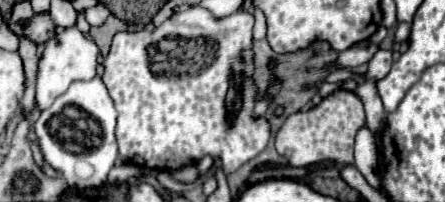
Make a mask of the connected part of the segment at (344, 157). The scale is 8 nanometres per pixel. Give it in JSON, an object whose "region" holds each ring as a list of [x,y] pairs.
{"region":[[[337,89],[321,99],[319,105],[309,111],[297,111],[287,117],[285,125],[275,135],[275,147],[291,167],[305,167],[321,161],[335,161],[341,165],[353,165],[353,141],[355,133],[365,125],[365,111],[359,97],[353,91]]]}

